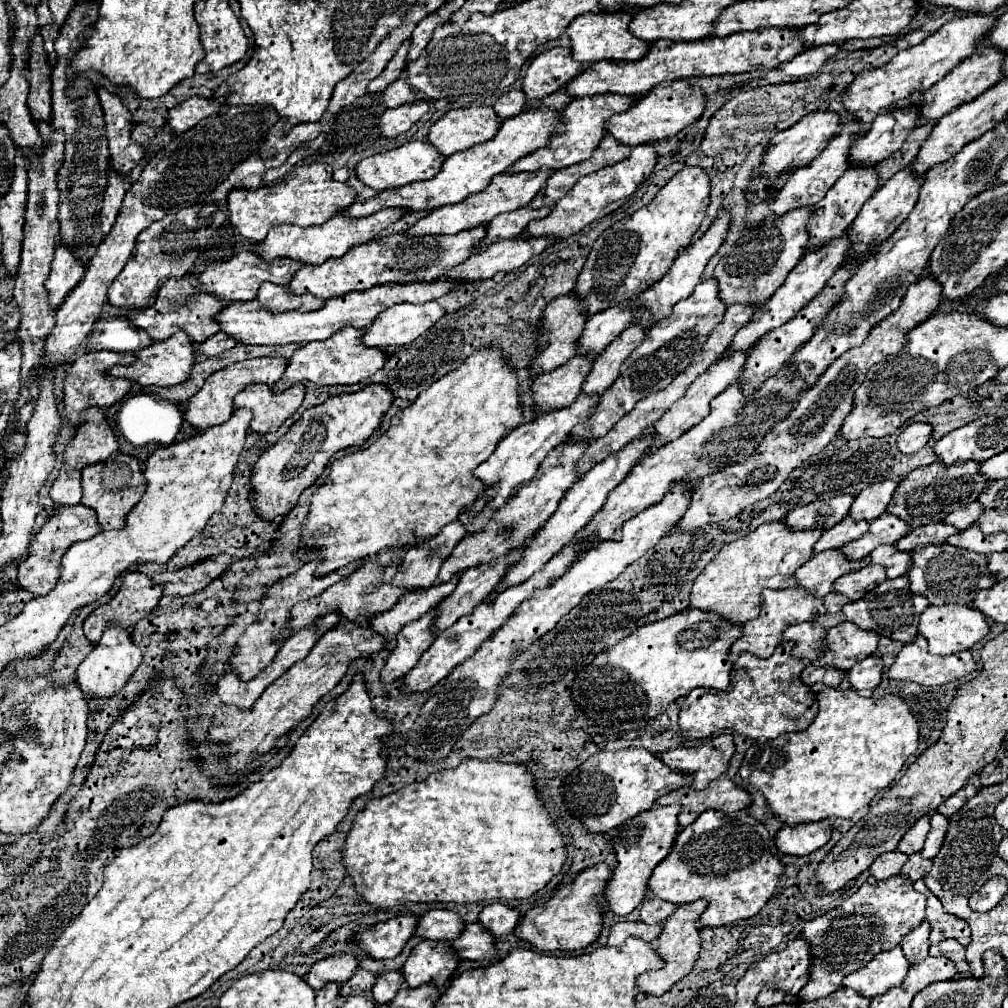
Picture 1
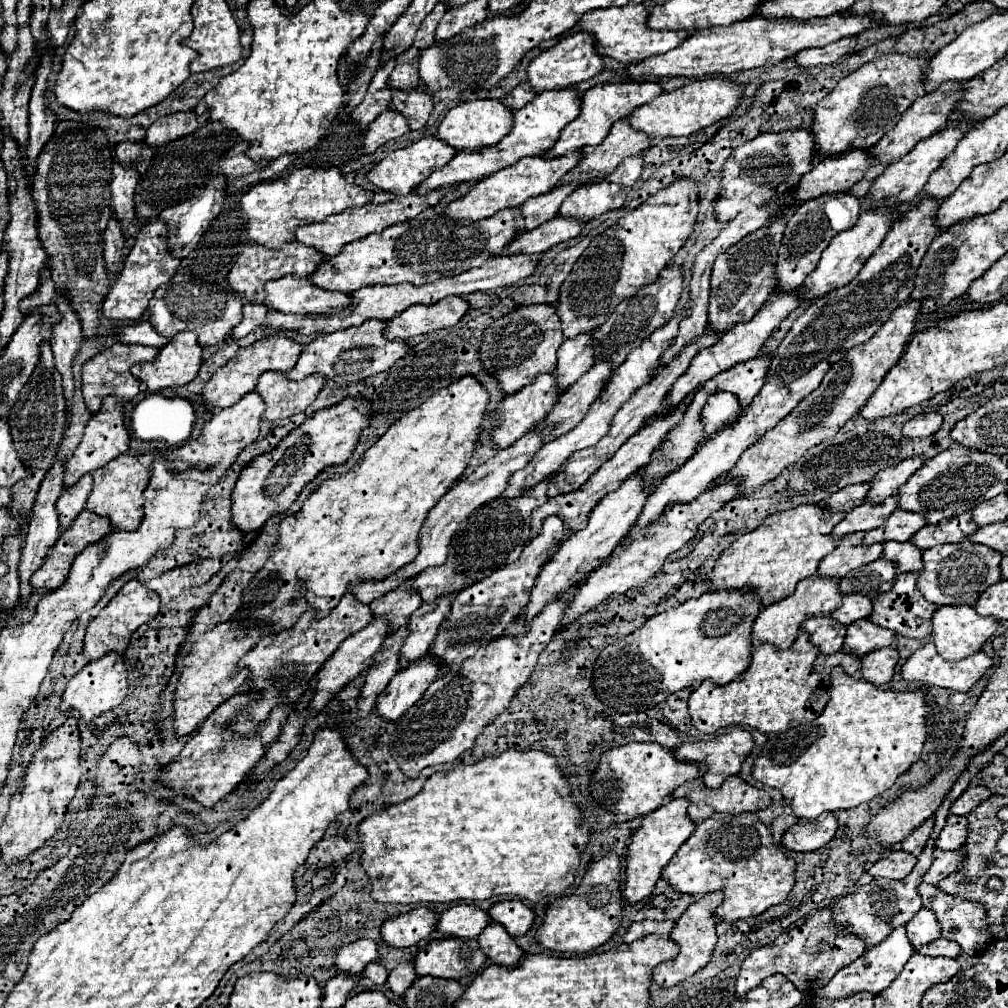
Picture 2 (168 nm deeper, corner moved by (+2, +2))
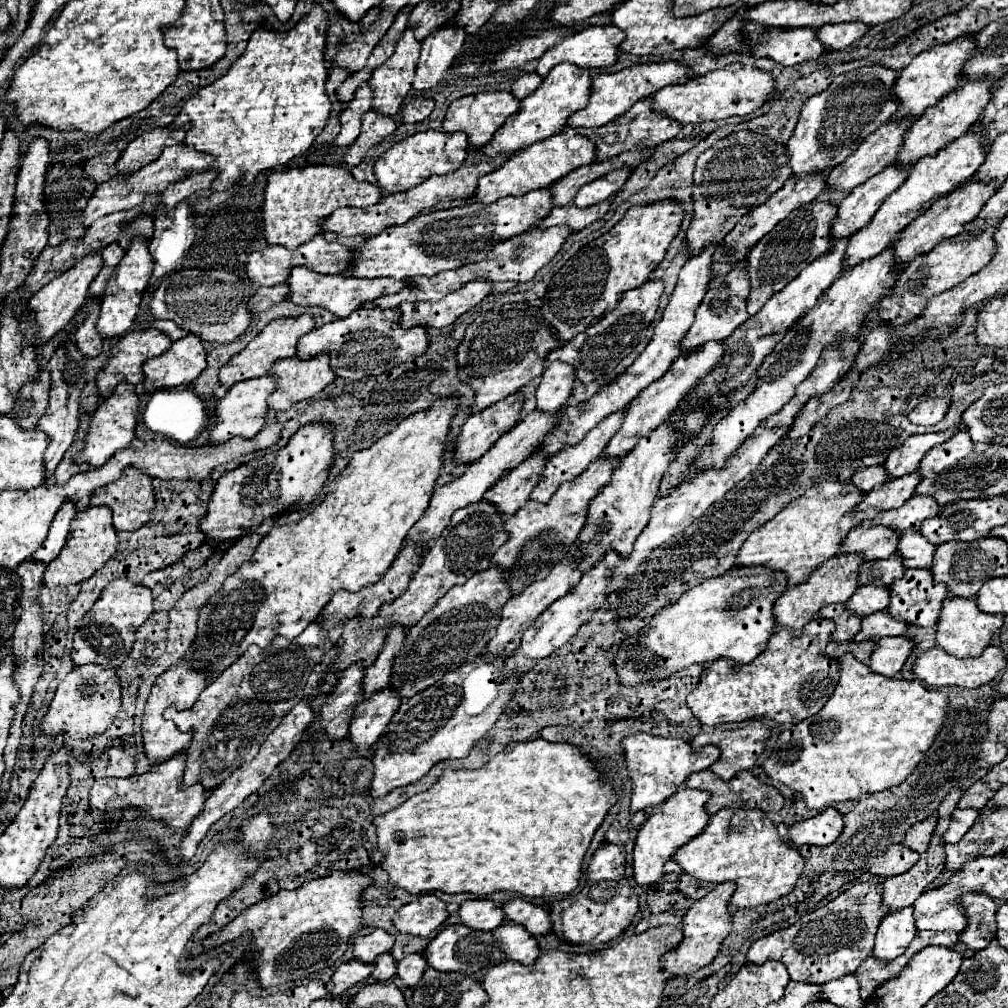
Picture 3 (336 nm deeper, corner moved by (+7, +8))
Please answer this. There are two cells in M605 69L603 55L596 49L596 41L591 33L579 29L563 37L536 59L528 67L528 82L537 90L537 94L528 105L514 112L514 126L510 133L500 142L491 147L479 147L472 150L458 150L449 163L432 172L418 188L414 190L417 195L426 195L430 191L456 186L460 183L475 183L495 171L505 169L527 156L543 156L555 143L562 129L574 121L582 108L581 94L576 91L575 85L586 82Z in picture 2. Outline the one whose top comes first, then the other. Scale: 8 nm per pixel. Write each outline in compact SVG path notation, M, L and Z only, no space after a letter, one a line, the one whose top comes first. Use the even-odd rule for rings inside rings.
M577 29L576 32L566 35L551 49L540 53L536 59L531 61L527 70L527 81L530 82L534 90L537 90L537 93L541 93L542 91L575 86L582 81L586 82L602 73L603 69L605 69L603 55L596 49L594 36Z
M570 86L537 93L528 105L514 112L514 126L512 126L510 133L502 138L500 142L491 147L458 150L458 153L452 157L449 163L432 172L428 179L418 185L414 193L426 195L430 191L456 186L464 182L479 182L479 180L492 175L495 171L514 165L523 157L543 156L543 153L549 151L558 142L558 136L560 136L562 129L580 114L582 97L576 89L575 86Z

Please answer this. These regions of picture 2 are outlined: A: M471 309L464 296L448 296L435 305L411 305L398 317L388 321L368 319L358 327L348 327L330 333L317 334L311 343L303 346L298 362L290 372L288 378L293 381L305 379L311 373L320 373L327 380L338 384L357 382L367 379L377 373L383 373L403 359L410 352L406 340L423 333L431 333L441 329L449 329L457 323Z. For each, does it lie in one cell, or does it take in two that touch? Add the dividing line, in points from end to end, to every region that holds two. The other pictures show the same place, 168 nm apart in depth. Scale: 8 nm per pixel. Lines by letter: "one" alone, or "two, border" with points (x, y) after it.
A: two, border (387, 321), (384, 335), (391, 339), (401, 338), (405, 340)

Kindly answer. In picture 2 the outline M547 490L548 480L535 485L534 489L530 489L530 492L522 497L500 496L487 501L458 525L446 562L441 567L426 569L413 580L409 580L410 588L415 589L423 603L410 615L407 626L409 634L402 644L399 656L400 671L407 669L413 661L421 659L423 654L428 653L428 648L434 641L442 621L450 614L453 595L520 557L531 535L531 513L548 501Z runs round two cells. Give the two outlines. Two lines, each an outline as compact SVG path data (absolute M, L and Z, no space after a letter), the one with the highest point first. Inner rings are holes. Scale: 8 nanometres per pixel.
M548 480L535 485L534 489L530 489L522 497L495 497L478 507L458 525L446 562L441 567L426 569L413 580L409 580L410 588L415 589L421 601L433 604L440 597L455 595L518 559L531 535L531 513L548 501L547 490Z
M453 595L442 596L433 604L422 603L410 615L407 626L409 634L404 640L399 656L398 669L407 669L413 661L421 659L428 653L430 644L434 641L436 633L444 619L450 614L450 603Z

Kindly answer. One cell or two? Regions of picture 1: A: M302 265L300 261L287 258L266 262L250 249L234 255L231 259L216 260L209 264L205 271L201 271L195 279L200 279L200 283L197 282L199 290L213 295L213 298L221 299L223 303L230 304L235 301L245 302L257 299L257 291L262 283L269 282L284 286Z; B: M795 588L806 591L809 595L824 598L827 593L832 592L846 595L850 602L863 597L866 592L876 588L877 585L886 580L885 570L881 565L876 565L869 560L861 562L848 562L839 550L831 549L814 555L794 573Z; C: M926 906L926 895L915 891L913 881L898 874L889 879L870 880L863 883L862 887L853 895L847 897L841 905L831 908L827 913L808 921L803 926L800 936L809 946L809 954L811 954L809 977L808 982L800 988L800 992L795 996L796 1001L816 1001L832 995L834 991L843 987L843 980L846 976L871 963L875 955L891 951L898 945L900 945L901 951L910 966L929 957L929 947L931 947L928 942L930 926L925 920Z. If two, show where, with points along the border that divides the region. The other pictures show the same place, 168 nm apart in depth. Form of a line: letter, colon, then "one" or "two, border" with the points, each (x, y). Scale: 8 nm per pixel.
A: one
B: two, border (869, 563), (842, 574), (831, 585), (832, 589)
C: two, border (925, 920), (916, 926), (900, 944)

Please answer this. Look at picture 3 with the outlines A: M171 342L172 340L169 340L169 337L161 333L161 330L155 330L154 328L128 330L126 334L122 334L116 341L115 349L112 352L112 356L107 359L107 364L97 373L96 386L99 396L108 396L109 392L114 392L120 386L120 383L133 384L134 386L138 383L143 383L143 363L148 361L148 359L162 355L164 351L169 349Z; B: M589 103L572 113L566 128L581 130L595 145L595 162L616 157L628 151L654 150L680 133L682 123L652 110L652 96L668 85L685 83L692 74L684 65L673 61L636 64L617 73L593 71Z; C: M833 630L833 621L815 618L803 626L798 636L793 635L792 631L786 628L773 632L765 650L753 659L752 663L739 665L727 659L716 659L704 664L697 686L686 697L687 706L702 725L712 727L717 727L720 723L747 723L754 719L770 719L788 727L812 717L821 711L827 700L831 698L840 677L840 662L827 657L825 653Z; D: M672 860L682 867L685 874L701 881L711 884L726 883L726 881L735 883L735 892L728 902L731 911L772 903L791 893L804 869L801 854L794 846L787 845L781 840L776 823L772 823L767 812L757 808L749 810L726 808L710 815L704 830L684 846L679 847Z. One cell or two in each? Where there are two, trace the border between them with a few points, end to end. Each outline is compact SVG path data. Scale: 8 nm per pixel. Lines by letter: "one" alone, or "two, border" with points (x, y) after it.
A: one
B: two, border (651, 98), (638, 100), (623, 114), (602, 126), (580, 129)
C: one
D: one

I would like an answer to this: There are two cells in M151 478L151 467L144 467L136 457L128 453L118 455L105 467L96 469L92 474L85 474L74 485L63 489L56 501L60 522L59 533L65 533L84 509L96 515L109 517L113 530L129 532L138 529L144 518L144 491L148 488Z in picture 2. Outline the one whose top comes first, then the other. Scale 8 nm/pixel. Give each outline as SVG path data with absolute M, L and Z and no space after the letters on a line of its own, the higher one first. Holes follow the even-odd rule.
M123 453L105 467L92 472L93 486L85 509L110 518L113 530L134 531L144 518L144 491L152 478L151 467L144 467L136 457Z
M85 474L71 487L63 489L56 501L56 511L59 517L59 533L69 529L81 511L86 507L93 486L93 475Z

